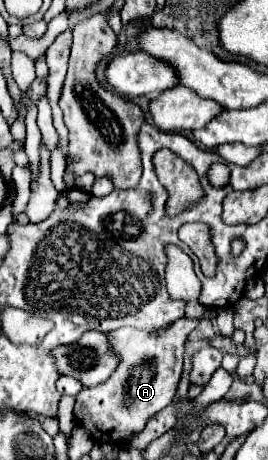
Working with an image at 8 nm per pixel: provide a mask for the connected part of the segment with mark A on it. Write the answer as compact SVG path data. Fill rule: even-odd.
M181 318L163 334L147 334L137 328L119 328L107 332L111 346L121 358L115 374L99 386L81 388L73 414L85 430L95 438L95 442L121 442L131 434L139 434L147 420L153 418L159 410L171 404L179 376L183 372L183 350L187 336L199 326L199 320Z

